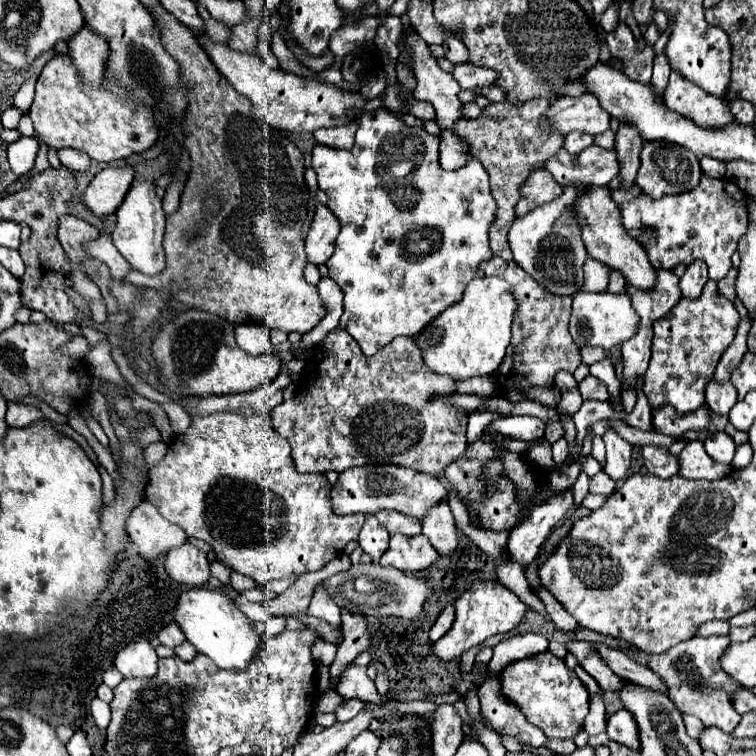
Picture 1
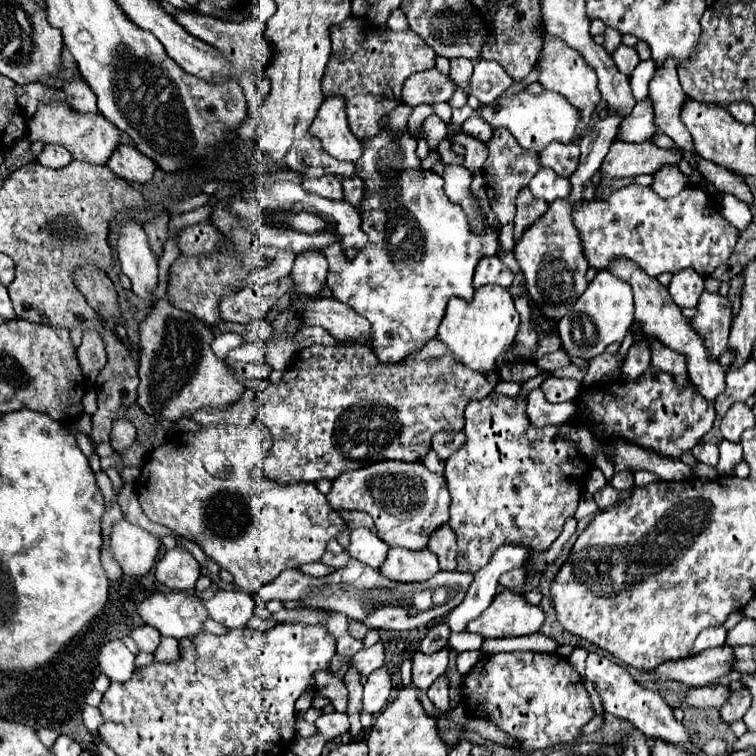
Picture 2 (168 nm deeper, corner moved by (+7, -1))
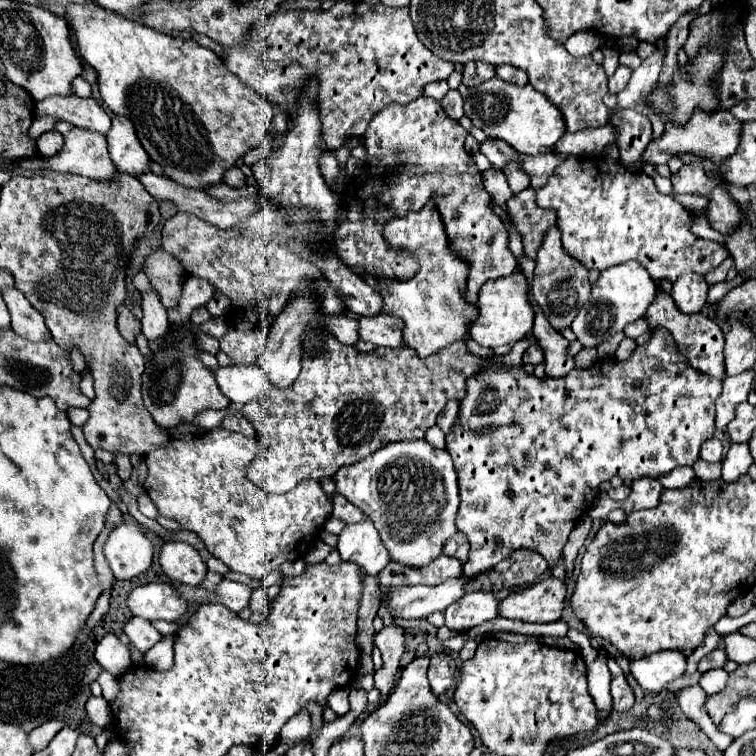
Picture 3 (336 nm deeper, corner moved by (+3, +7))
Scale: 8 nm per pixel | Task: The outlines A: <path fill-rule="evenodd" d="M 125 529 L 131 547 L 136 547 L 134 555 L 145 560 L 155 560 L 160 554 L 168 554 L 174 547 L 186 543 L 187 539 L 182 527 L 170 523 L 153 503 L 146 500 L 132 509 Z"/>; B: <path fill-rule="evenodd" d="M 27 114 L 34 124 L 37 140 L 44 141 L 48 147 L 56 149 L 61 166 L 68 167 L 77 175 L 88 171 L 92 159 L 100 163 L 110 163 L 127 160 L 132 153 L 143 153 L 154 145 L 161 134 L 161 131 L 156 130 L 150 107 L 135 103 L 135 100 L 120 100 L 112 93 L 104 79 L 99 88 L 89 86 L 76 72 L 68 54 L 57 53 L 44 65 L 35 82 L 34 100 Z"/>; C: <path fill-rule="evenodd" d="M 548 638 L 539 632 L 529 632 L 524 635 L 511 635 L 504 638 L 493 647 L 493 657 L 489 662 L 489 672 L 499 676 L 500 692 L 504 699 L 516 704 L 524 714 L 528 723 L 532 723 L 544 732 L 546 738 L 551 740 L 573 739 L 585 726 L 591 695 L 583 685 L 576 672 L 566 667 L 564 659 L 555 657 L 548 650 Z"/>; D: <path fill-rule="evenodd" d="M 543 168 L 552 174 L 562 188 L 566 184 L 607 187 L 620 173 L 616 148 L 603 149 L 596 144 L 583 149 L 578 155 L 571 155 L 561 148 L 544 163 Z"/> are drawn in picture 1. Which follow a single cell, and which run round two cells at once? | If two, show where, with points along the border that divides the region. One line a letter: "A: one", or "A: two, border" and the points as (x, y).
A: one
B: two, border (57, 150), (60, 147), (66, 146), (77, 148), (83, 150), (90, 160)
C: two, border (547, 650), (512, 660), (498, 674)
D: one

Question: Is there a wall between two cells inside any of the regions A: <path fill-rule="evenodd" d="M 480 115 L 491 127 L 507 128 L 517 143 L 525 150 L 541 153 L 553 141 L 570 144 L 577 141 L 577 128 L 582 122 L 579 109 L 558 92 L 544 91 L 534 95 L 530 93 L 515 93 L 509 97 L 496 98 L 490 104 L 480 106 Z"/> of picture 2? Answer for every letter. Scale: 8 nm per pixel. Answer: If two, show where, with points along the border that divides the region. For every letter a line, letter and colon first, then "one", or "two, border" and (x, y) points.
A: one

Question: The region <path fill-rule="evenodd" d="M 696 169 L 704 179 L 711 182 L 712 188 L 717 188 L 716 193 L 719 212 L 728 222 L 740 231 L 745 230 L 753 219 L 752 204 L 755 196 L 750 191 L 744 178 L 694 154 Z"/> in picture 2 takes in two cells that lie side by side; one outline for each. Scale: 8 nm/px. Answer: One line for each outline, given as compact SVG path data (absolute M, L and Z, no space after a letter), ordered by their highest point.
M694 154L696 159L696 169L702 174L704 179L711 182L712 188L717 188L716 193L733 194L739 198L741 202L752 206L755 202L755 196L750 191L744 178L739 178L738 175L715 164L709 160L701 158L698 154Z
M720 193L717 196L719 212L740 231L745 230L753 219L751 206L741 202L733 194Z

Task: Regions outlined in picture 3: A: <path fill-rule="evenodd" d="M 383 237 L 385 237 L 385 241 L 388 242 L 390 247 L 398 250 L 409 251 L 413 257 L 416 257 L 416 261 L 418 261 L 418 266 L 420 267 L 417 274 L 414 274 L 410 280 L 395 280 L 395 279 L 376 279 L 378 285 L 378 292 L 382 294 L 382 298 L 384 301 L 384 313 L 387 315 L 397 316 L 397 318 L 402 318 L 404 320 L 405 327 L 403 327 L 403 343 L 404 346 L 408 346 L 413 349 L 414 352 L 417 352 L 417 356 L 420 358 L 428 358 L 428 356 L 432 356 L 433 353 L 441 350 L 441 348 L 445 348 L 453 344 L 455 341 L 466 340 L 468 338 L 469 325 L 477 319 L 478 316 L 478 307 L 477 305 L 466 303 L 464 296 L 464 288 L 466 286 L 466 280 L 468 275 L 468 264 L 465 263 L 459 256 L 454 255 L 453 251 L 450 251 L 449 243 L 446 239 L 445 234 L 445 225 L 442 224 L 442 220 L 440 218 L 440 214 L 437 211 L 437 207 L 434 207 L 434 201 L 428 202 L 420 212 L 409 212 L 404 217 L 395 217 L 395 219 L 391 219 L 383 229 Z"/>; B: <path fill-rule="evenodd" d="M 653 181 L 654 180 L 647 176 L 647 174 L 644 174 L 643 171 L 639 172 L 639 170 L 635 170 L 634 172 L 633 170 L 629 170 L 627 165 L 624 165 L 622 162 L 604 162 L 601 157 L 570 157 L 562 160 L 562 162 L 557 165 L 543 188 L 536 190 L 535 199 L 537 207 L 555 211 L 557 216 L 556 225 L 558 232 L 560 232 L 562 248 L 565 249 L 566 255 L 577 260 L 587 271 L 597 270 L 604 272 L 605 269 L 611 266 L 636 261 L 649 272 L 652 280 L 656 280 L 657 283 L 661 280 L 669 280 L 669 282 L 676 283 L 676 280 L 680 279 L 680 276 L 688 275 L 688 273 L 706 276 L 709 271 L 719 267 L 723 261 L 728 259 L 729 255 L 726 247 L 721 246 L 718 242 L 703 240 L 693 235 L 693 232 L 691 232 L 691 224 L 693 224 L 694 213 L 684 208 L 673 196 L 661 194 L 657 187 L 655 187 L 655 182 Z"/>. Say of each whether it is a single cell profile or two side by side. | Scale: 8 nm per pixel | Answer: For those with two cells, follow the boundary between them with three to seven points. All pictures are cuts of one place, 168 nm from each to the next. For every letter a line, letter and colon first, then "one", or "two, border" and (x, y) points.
A: one
B: one

